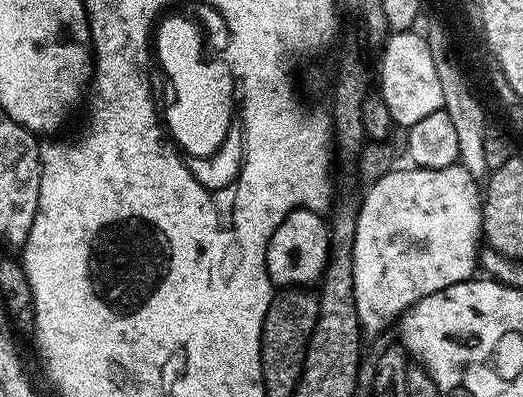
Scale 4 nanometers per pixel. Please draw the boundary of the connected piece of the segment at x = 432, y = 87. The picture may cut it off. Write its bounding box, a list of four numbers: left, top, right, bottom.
[379,31,443,127]

